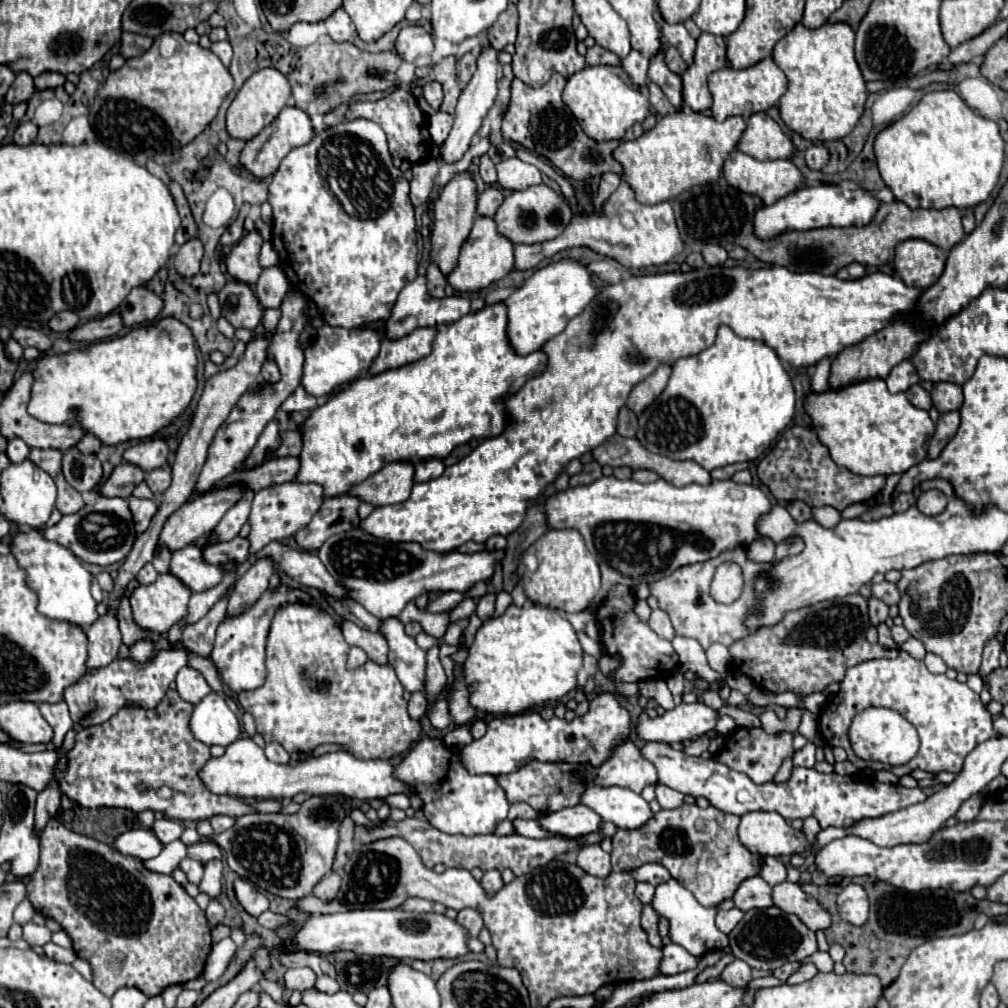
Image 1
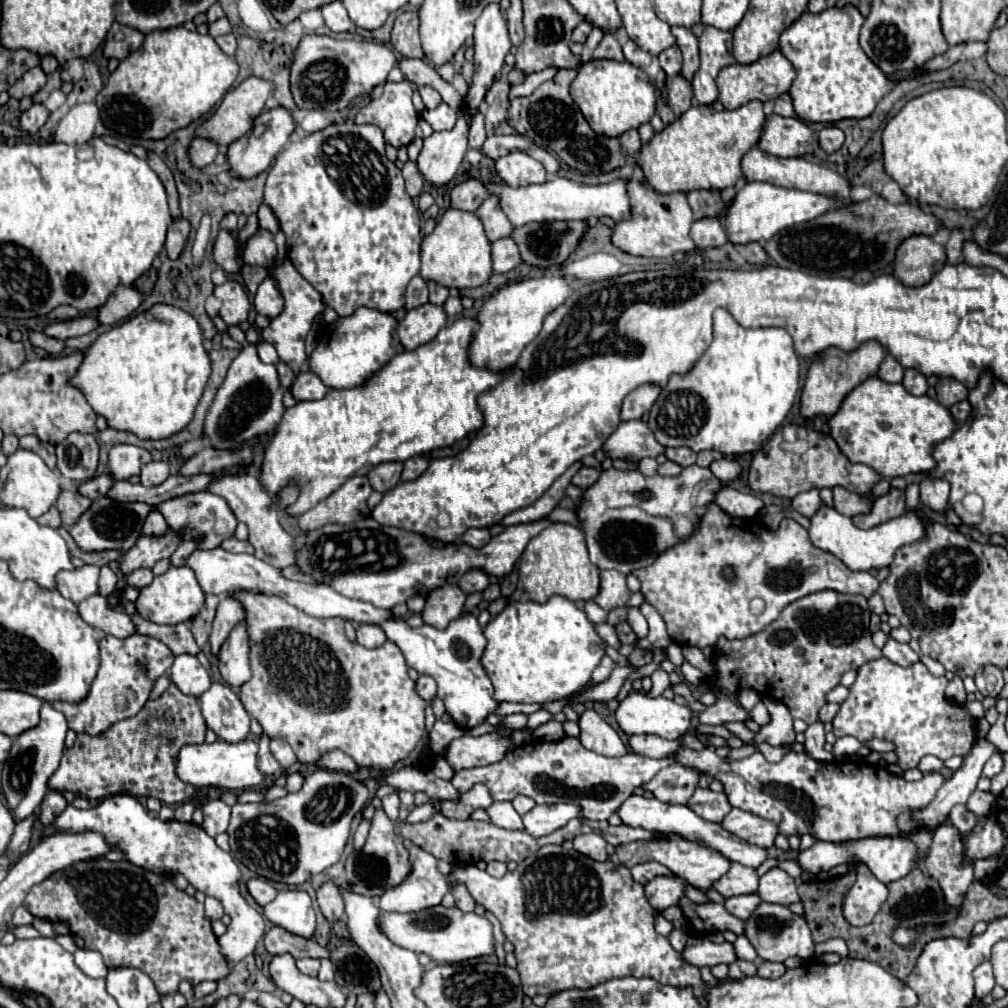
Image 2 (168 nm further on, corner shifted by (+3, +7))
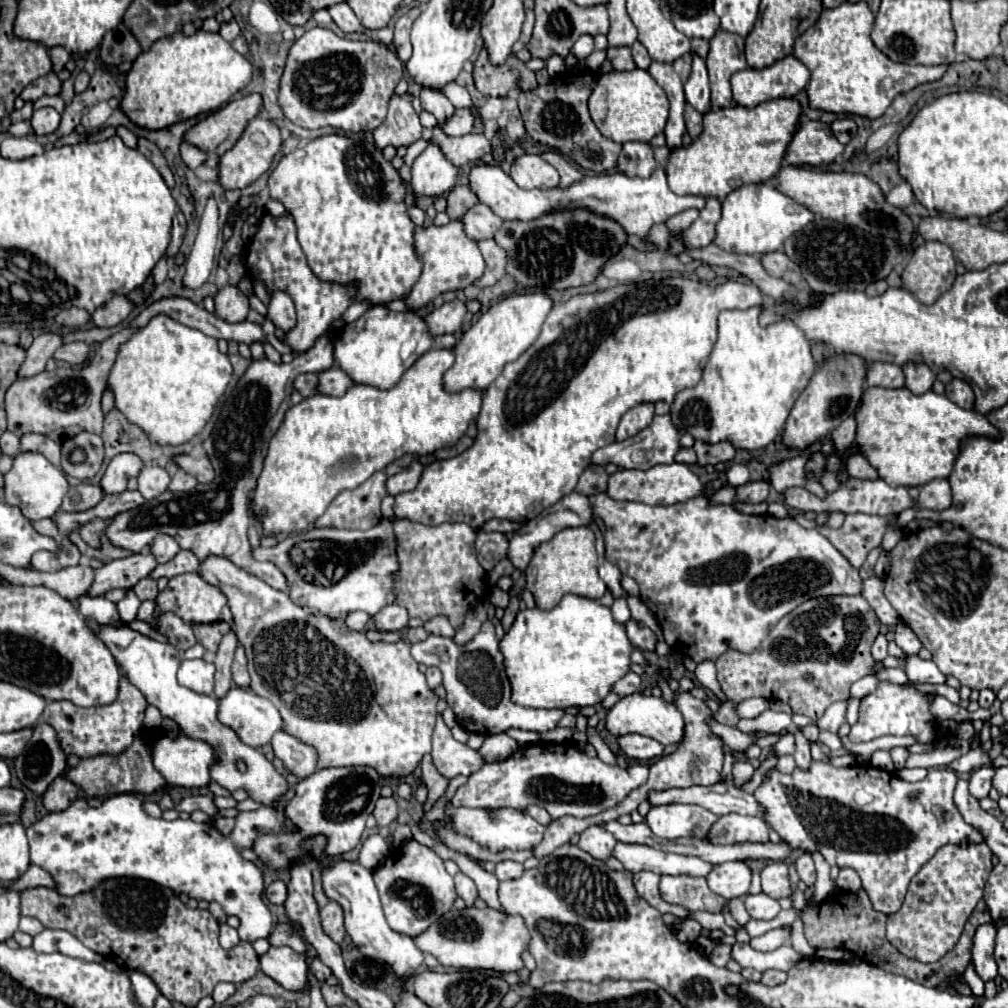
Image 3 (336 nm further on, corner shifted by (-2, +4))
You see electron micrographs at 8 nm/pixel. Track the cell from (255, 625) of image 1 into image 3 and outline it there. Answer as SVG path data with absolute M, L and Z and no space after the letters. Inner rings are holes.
M238 646L236 654L234 654L234 664L232 664L232 678L234 684L240 688L248 688L250 686L250 676L246 670L246 656L244 656L244 648Z

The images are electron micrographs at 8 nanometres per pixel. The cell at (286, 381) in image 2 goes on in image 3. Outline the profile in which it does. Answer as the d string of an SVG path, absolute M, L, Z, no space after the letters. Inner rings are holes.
M300 374L300 378L296 378L294 388L304 396L314 396L316 388L318 388L318 374Z

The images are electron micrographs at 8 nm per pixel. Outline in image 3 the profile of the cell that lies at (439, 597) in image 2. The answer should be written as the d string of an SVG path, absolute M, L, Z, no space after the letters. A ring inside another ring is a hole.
M436 616L436 618L428 620L428 622L424 624L424 630L426 630L428 634L434 634L434 636L448 636L448 638L452 638L454 632L456 632L456 630L450 626L448 618L444 618L444 616Z

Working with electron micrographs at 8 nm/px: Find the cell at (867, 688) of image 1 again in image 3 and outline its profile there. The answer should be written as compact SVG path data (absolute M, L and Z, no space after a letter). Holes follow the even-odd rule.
M882 682L876 692L868 694L860 704L860 718L850 730L852 742L866 742L874 740L878 736L906 736L912 734L918 738L918 742L932 742L936 740L936 724L930 714L930 702L932 694L918 692L914 688L904 688L900 684Z

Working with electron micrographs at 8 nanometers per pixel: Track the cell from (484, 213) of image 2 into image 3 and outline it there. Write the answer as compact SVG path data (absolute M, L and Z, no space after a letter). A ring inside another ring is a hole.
M476 204L472 210L468 210L460 218L460 222L464 226L466 236L474 242L484 240L484 238L492 238L492 234L502 226L502 218L492 214L492 210L484 204Z

